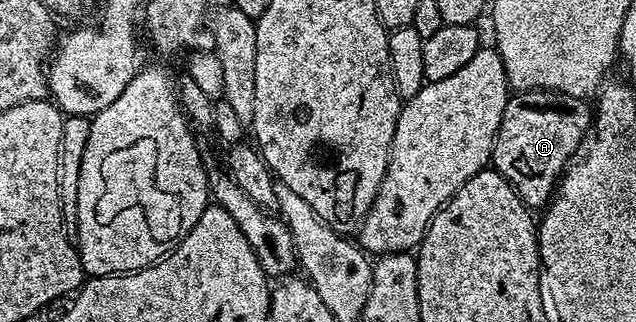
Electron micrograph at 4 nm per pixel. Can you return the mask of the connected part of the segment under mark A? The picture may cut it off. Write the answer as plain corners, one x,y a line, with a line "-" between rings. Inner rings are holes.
523,90
514,93
509,99
509,107
503,112
503,120
493,142
492,169
499,171
517,189
517,195
526,206
544,207
552,199
555,187
571,159
590,137
594,117
590,103
583,98
567,96
554,90
-
545,110
557,110
557,118
541,118

